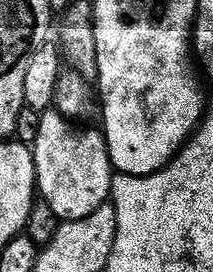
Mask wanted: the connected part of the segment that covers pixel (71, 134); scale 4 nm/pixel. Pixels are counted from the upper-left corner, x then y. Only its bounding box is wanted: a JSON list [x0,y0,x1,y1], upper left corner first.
[30,107,114,220]

